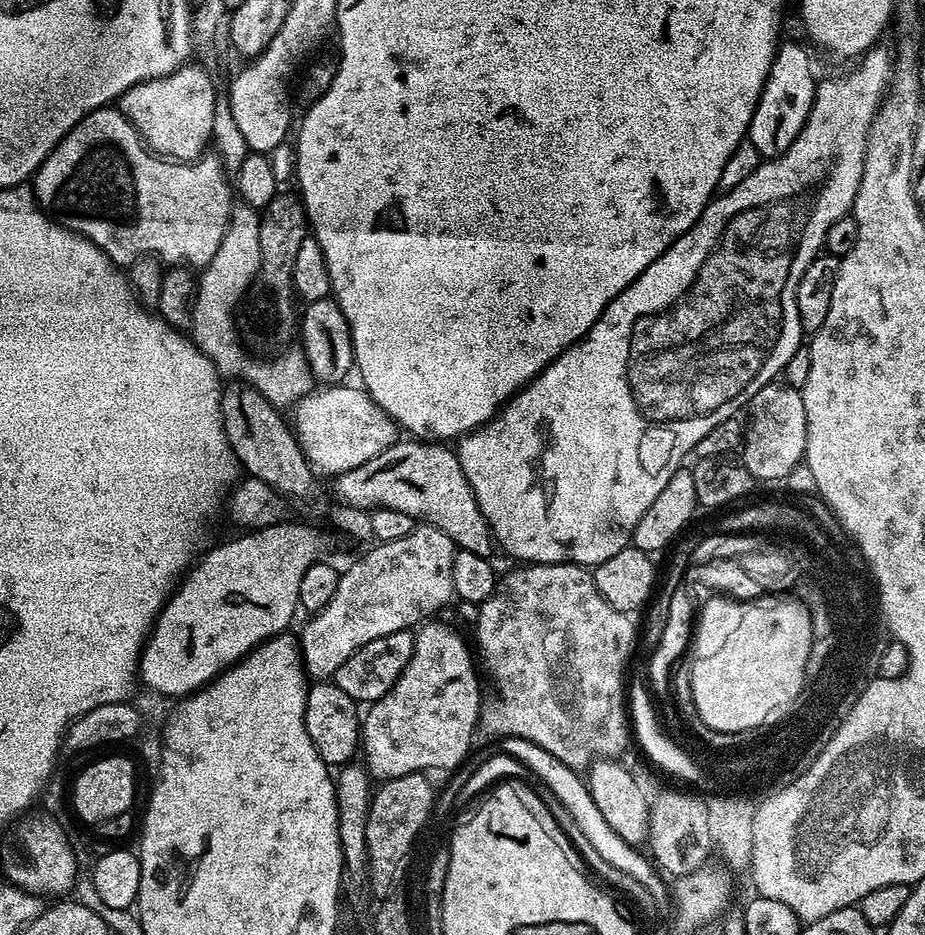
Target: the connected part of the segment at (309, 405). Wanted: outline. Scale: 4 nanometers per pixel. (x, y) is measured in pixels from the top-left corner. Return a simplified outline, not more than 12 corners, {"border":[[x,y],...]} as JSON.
{"border":[[363,387],[297,400],[290,427],[317,473],[341,476],[398,440]]}

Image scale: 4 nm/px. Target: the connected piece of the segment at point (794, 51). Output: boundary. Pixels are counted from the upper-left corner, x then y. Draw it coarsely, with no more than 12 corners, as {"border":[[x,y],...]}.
{"border":[[781,43],[748,127],[761,157],[781,156],[814,106],[818,76]]}

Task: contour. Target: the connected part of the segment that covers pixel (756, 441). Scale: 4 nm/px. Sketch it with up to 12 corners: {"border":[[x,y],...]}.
{"border":[[762,386],[742,445],[753,481],[784,482],[804,459],[799,388]]}

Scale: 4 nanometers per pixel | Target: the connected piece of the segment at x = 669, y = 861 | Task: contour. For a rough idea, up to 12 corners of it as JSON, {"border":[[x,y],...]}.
{"border":[[664,790],[649,805],[648,847],[674,878],[707,865],[707,804]]}

